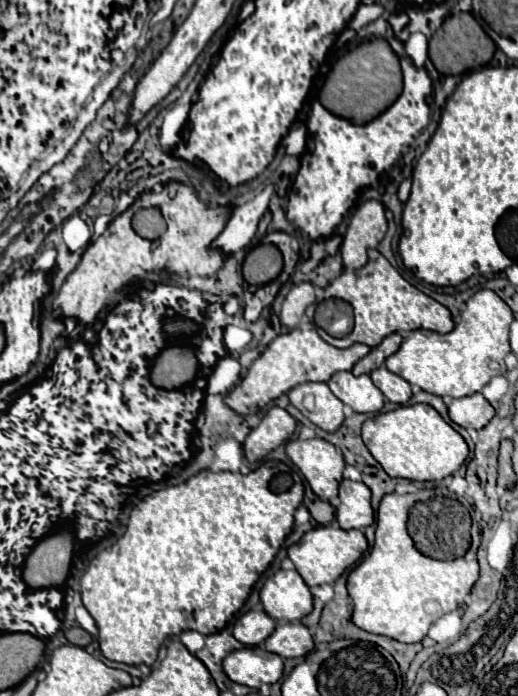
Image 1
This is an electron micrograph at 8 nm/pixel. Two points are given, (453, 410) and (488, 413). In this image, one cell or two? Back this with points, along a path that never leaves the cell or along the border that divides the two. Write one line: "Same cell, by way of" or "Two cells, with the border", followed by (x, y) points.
Same cell, by way of (470, 410)

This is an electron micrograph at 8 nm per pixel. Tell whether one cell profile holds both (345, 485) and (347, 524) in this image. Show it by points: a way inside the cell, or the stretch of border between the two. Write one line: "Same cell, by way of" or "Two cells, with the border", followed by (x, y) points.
Same cell, by way of (351, 518)

